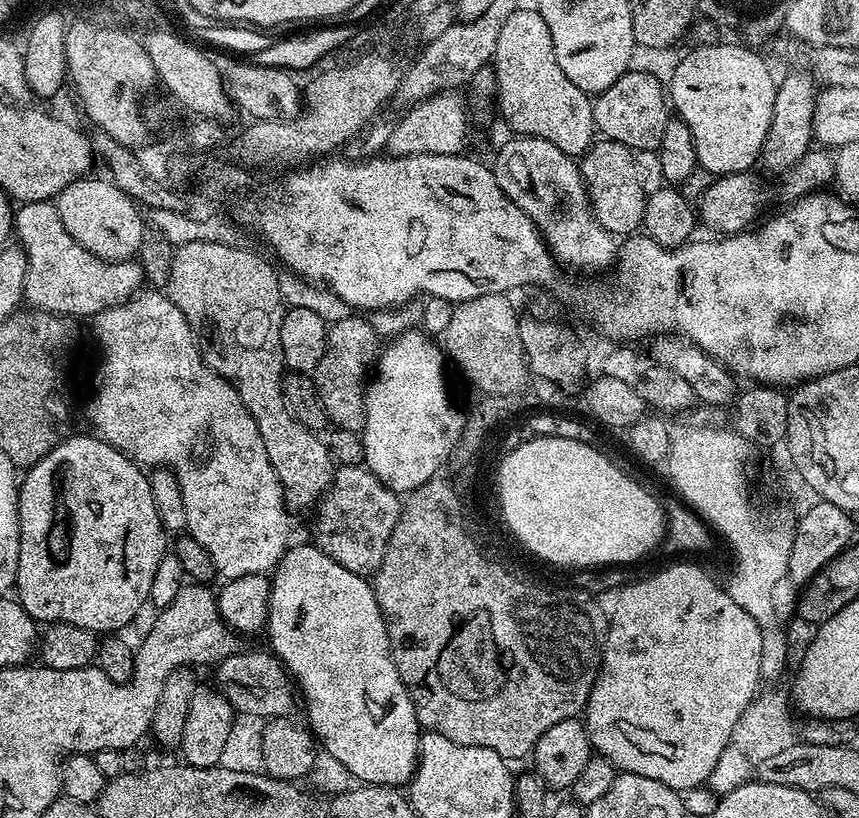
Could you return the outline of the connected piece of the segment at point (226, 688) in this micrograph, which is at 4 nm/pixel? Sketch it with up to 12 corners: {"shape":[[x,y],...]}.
{"shape":[[271,651],[215,665],[239,714],[291,717],[298,692]]}

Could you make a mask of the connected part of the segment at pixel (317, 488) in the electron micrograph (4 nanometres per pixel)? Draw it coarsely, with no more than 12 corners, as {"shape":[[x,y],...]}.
{"shape":[[177,247],[166,295],[242,398],[289,513],[334,461],[284,399],[271,259]]}

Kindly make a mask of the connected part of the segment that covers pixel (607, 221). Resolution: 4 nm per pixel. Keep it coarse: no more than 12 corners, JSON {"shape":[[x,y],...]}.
{"shape":[[600,138],[579,161],[592,212],[639,233],[646,187],[633,149]]}

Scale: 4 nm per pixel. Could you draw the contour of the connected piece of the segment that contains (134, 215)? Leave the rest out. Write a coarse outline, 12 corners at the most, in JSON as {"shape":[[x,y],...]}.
{"shape":[[81,178],[55,196],[74,242],[131,260],[141,209],[111,179]]}

